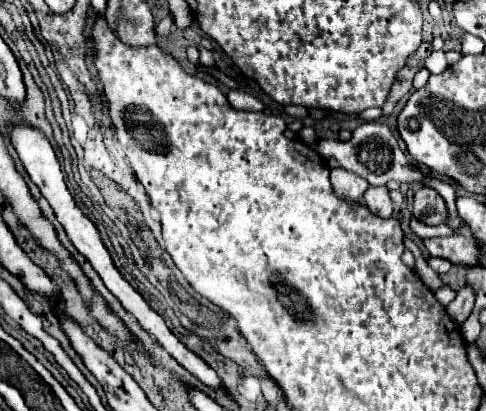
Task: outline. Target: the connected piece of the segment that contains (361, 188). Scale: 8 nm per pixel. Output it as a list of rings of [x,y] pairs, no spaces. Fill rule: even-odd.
[[[336,167],[330,171],[330,183],[332,183],[332,189],[336,191],[336,195],[344,201],[360,201],[364,191],[370,187],[356,173],[344,171],[342,167]]]

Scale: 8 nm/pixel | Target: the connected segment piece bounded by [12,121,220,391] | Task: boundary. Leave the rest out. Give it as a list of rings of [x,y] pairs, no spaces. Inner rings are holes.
[[[20,121],[20,123],[12,129],[12,145],[14,145],[14,149],[18,151],[20,161],[22,161],[24,169],[28,171],[30,179],[38,185],[40,193],[48,199],[50,207],[54,209],[56,219],[58,219],[60,225],[64,227],[68,239],[70,239],[72,245],[78,249],[78,253],[84,255],[84,257],[92,263],[94,271],[102,277],[104,285],[118,297],[118,301],[124,305],[124,309],[126,309],[128,313],[132,313],[132,315],[138,319],[138,323],[140,323],[140,325],[142,325],[142,327],[144,327],[144,329],[146,329],[146,331],[148,331],[148,333],[150,333],[150,335],[152,335],[152,337],[154,337],[154,339],[156,339],[156,341],[158,341],[158,343],[184,367],[184,369],[188,369],[194,377],[198,377],[206,387],[210,387],[210,389],[216,391],[216,387],[220,387],[220,377],[216,375],[216,371],[214,371],[202,357],[198,357],[196,353],[192,353],[190,349],[186,349],[186,347],[178,341],[176,335],[172,335],[172,331],[166,327],[164,319],[142,299],[142,295],[140,295],[136,289],[132,289],[132,287],[128,285],[128,281],[126,281],[126,279],[120,275],[120,271],[114,267],[114,263],[112,263],[112,259],[110,259],[110,253],[108,253],[108,249],[104,247],[102,239],[100,239],[98,229],[96,229],[94,223],[78,209],[74,197],[70,195],[70,191],[68,191],[68,187],[66,187],[66,183],[64,183],[64,171],[62,171],[62,167],[60,167],[60,163],[58,163],[58,157],[56,157],[52,145],[48,143],[48,139],[46,139],[40,131],[32,129],[28,123]]]

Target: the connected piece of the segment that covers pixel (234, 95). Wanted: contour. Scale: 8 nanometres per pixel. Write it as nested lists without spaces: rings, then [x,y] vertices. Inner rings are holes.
[[[230,91],[226,97],[228,97],[228,103],[234,105],[236,109],[250,109],[250,111],[262,111],[264,109],[264,105],[256,97],[248,95],[246,91]]]

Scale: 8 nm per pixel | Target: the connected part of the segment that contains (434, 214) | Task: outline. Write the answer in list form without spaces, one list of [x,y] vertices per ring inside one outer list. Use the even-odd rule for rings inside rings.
[[[420,187],[414,193],[412,213],[426,225],[440,225],[448,217],[448,209],[444,199],[432,187]]]

